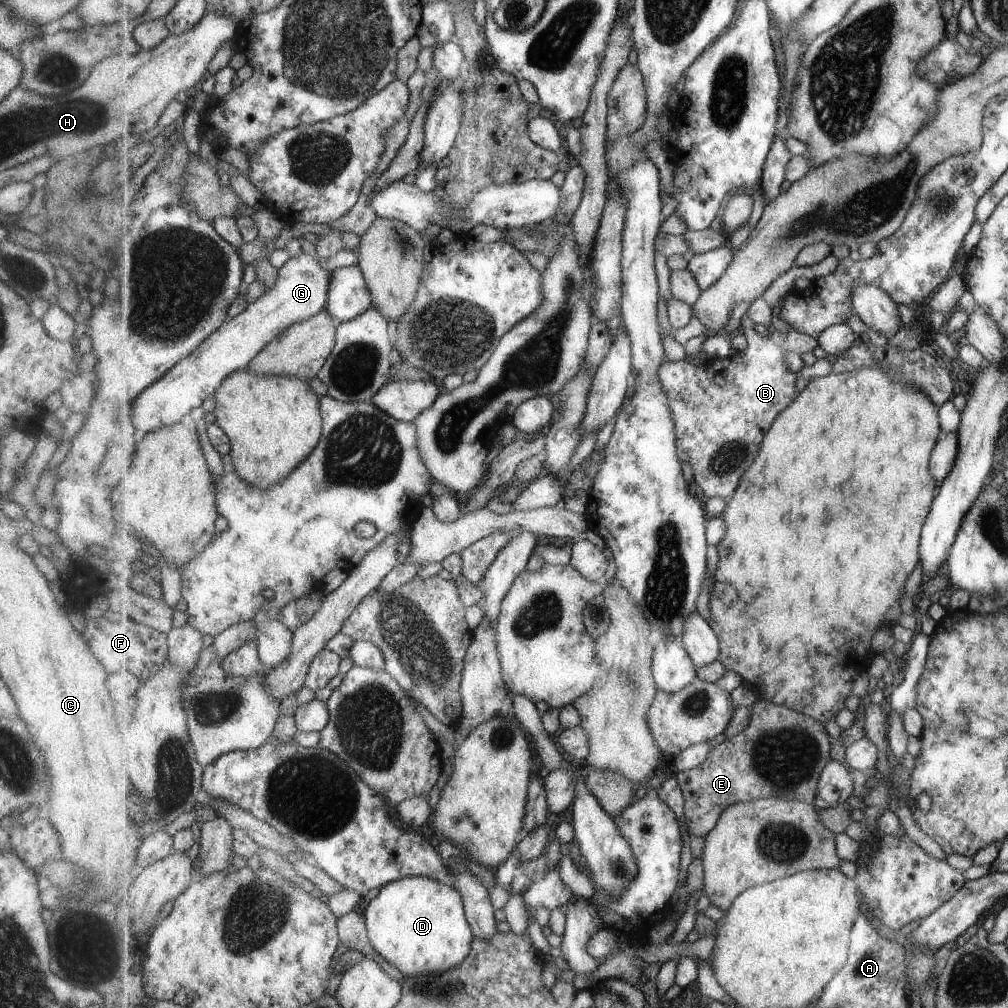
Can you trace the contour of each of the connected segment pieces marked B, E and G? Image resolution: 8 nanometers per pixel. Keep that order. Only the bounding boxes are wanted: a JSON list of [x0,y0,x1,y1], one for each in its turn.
[[660,325,820,500],[675,699,831,838],[132,253,332,436]]

